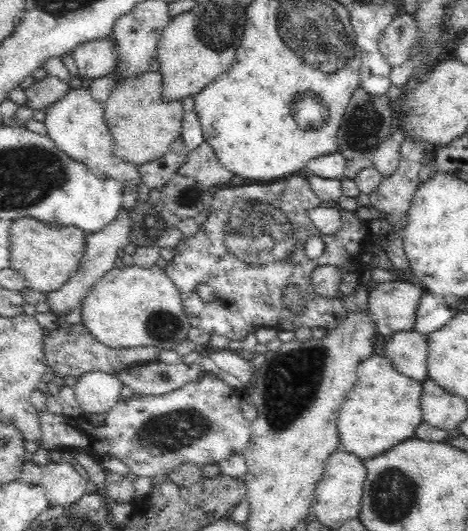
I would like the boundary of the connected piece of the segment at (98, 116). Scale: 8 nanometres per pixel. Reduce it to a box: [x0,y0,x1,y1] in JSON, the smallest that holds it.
[45,88,140,208]

